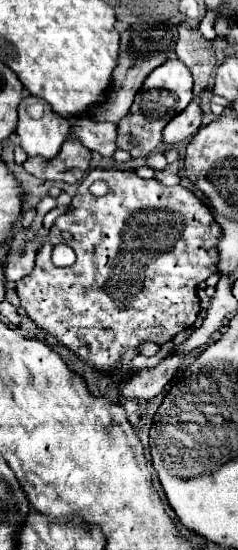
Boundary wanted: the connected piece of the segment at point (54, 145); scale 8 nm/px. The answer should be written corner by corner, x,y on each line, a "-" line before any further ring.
25,100
19,104
17,134
21,138
21,148
29,156
41,156
47,160
55,158
55,154
61,150
61,144
67,140
69,130
69,120
41,118
41,114
25,116

